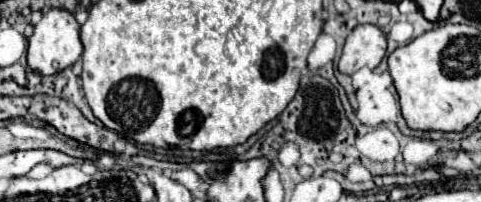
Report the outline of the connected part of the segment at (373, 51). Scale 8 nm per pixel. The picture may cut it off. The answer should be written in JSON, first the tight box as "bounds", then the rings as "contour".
{"bounds":[338,25,386,75],"contour":[[[358,25],[346,39],[338,69],[344,75],[352,75],[362,67],[376,69],[384,55],[386,55],[384,33],[376,25]]]}

